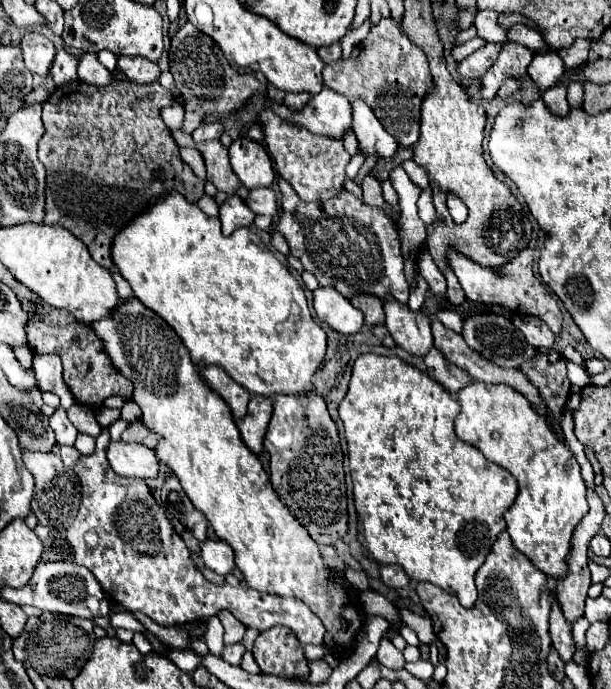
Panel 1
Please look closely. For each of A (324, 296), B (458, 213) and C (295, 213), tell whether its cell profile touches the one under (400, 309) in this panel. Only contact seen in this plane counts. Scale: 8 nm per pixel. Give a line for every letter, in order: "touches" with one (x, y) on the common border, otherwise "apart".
A: apart
B: apart
C: touches (396, 299)

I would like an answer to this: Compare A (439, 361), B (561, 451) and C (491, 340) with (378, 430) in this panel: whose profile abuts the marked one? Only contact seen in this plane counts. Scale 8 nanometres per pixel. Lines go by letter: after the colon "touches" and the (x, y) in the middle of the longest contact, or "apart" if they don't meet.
A: touches (440, 383)
B: touches (486, 458)
C: apart

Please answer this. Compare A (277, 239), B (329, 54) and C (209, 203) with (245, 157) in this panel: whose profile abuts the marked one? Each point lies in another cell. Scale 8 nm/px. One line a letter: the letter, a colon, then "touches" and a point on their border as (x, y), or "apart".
A: apart
B: apart
C: apart

